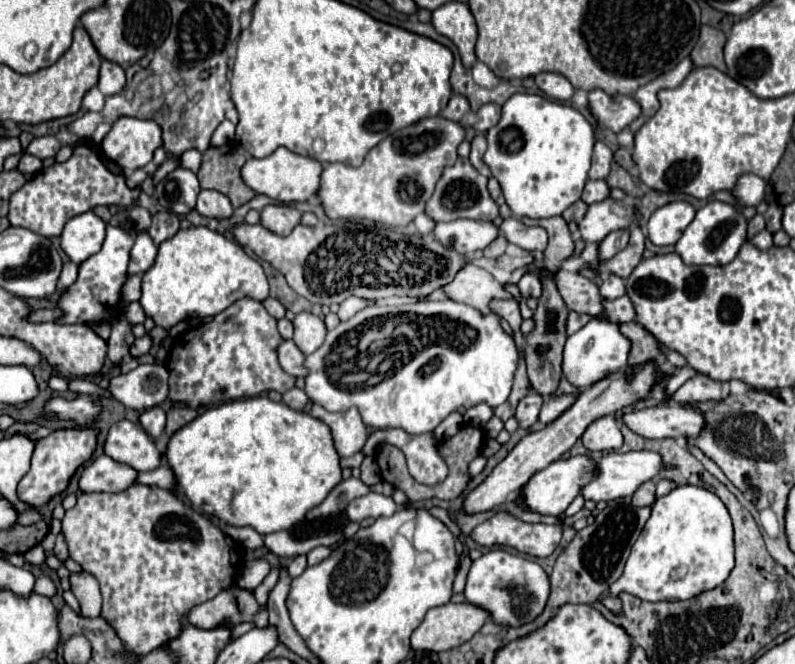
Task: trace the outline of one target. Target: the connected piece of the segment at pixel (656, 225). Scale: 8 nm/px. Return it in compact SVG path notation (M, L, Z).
M673 201L659 207L647 223L649 239L655 245L675 245L681 233L695 217L695 207L689 201Z

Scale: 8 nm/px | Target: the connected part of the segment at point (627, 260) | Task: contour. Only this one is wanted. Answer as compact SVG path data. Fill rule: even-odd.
M633 225L631 227L631 239L629 239L629 245L617 253L613 259L609 259L605 265L599 263L595 265L599 271L603 271L603 267L623 279L629 277L629 273L633 273L633 269L641 263L643 259L643 251L645 251L645 233L641 227Z

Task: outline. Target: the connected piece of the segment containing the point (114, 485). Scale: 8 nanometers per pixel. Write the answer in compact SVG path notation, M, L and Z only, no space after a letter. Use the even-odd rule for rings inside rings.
M101 455L85 467L79 489L85 493L121 493L137 481L137 475L133 467L113 461L109 455Z

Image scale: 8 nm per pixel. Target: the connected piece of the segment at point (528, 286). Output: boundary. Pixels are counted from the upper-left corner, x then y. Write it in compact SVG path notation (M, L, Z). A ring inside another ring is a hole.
M525 273L517 285L519 285L521 295L523 295L525 299L527 299L527 297L539 299L541 293L543 293L543 285L541 285L539 277L535 277L535 275L531 275L531 273Z

